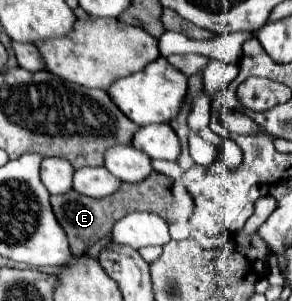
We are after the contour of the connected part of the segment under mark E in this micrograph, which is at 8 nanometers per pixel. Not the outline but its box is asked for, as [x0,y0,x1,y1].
[51,174,179,256]

